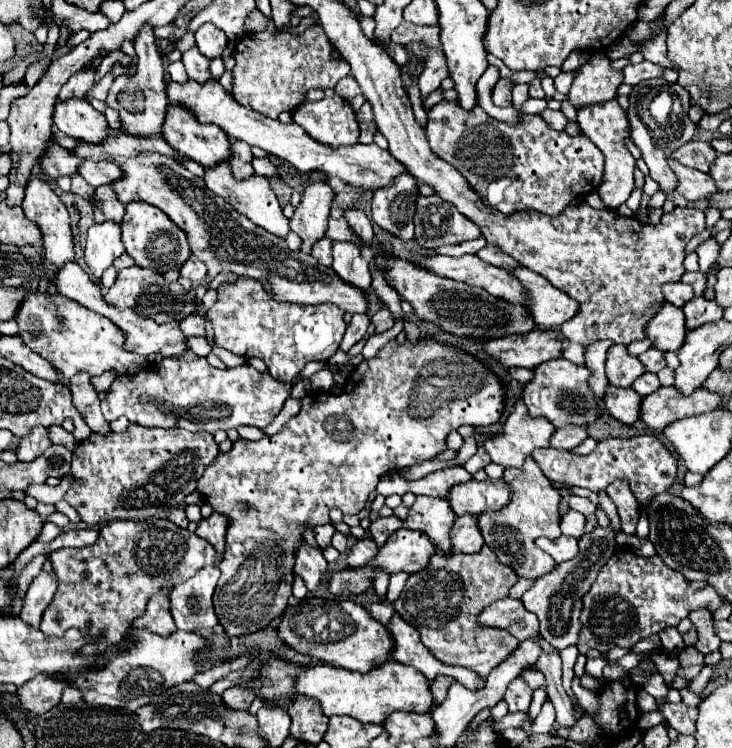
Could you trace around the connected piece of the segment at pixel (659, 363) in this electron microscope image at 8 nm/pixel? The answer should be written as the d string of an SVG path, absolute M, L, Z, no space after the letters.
M651 348L645 354L641 354L639 360L645 364L647 372L659 372L659 370L663 370L667 366L665 364L665 352L657 350L657 348Z

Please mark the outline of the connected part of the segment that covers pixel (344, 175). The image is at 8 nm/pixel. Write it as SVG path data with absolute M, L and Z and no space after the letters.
M187 80L185 84L169 82L167 96L169 96L169 102L177 102L177 104L191 108L199 122L217 124L219 128L223 128L229 134L229 138L243 140L249 146L259 146L265 152L269 152L271 156L287 160L299 172L319 170L319 172L325 172L329 178L339 178L341 182L345 182L349 186L365 188L365 190L373 190L373 192L383 186L393 184L393 180L405 172L405 166L399 160L395 160L387 150L381 150L377 144L355 144L355 146L329 148L329 146L313 140L295 122L283 124L283 122L267 118L251 108L245 108L245 106L237 104L233 100L233 96L229 96L217 80L211 80L209 84L197 84L195 80Z

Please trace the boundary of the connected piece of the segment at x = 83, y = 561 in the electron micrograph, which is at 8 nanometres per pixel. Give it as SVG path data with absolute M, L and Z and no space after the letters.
M157 518L157 520L145 520L145 522L111 522L101 528L101 536L93 548L61 548L51 554L53 570L59 578L59 588L53 596L53 602L49 608L43 612L43 620L39 630L47 636L61 636L69 628L79 628L81 632L89 634L101 634L105 632L105 642L107 644L117 644L125 632L129 630L131 622L139 616L143 616L147 600L161 590L165 582L181 584L195 576L197 570L205 566L213 566L217 562L215 548L199 538L197 534L177 528L173 522L167 518Z

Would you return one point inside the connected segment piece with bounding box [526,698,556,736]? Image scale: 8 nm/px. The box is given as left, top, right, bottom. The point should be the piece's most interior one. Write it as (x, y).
(542, 724)

